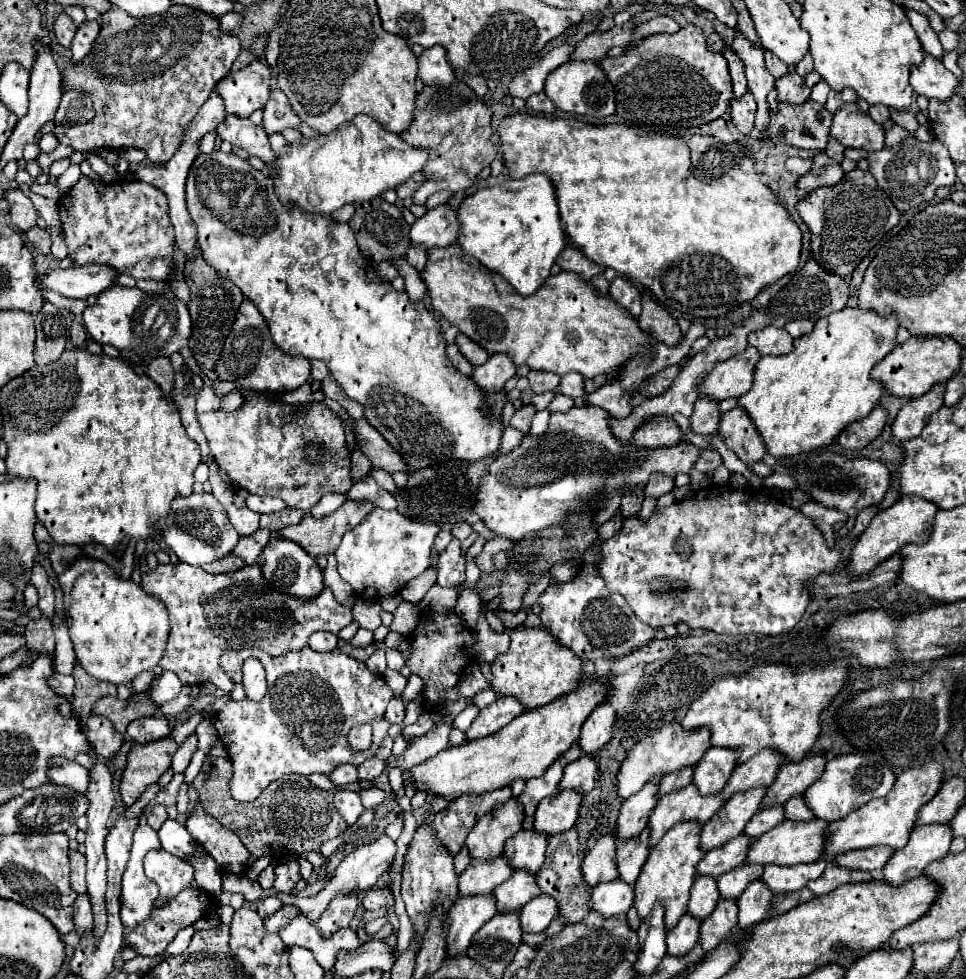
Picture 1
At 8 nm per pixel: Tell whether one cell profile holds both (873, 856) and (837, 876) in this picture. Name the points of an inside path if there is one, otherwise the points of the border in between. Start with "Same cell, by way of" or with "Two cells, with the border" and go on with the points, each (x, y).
Two cells, with the border (830, 860), (837, 866), (849, 867), (849, 870), (867, 871), (868, 873), (870, 873), (870, 875), (873, 875), (874, 877)

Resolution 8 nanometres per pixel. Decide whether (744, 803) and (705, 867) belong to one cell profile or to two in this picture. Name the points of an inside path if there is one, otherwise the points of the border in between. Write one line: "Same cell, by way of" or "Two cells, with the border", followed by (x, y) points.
Two cells, with the border (707, 852), (716, 849), (716, 847), (724, 846), (730, 839), (735, 839), (744, 832)

